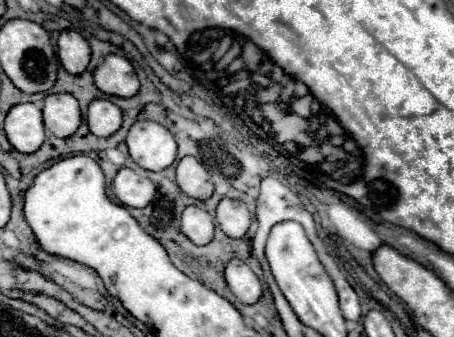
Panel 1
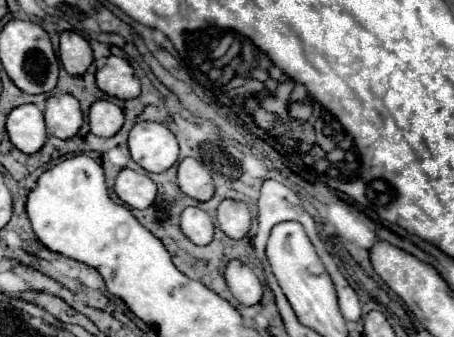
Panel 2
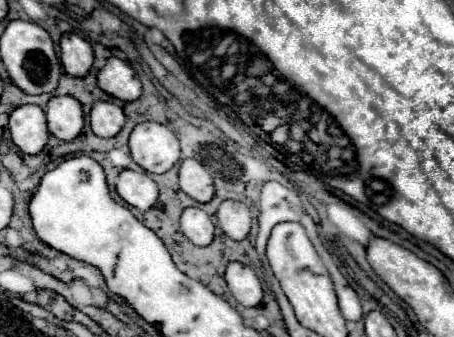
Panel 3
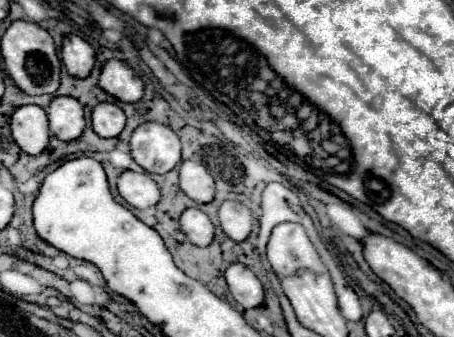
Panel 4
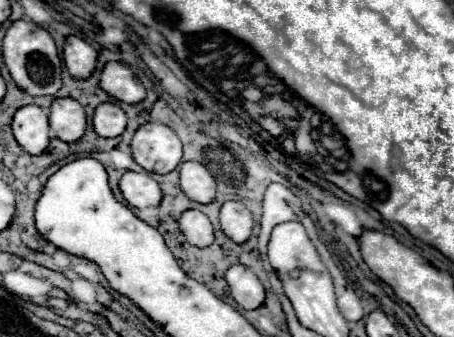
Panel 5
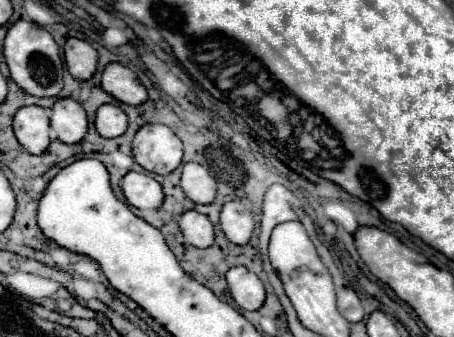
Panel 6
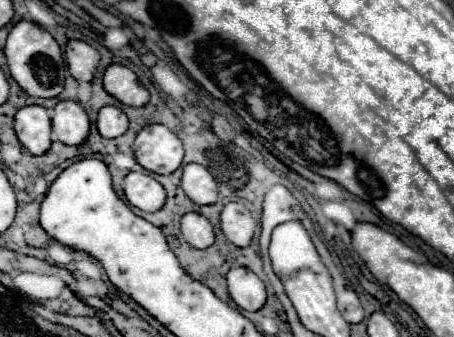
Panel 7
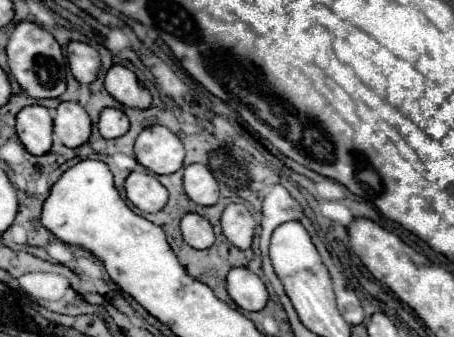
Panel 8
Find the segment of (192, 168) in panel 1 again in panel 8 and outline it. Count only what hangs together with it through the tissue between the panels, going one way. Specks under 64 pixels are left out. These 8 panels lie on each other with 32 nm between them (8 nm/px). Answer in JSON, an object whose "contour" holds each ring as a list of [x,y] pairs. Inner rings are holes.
{"contour":[[[202,164],[184,168],[184,192],[200,206],[214,206],[218,202],[218,182]]]}

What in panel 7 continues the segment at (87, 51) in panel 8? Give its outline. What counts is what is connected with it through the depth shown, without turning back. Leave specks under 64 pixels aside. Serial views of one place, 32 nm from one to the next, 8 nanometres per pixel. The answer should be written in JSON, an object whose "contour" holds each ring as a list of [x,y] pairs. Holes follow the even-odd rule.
{"contour":[[[70,40],[66,44],[66,62],[70,68],[70,74],[78,82],[90,82],[94,78],[94,72],[100,62],[100,54],[82,40]]]}

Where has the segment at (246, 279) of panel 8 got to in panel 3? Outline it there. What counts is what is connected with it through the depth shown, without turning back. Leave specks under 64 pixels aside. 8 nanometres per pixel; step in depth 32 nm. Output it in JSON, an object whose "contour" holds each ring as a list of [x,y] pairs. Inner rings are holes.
{"contour":[[[230,262],[224,278],[228,282],[228,288],[232,296],[242,304],[242,306],[258,306],[262,300],[262,284],[258,276],[254,274],[252,268],[240,264],[240,262]]]}

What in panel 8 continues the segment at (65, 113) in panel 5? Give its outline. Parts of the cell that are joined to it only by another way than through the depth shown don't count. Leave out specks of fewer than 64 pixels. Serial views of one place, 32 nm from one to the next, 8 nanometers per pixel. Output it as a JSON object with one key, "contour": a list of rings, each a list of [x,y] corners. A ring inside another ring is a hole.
{"contour":[[[60,102],[54,116],[54,136],[64,146],[76,148],[88,142],[92,130],[90,116],[78,102]]]}

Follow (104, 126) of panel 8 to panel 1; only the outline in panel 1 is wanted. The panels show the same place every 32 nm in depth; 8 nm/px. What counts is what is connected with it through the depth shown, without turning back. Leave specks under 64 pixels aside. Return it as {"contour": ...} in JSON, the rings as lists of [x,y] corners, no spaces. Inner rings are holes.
{"contour":[[[98,98],[90,102],[86,122],[94,136],[112,136],[122,124],[122,110],[110,100]]]}

